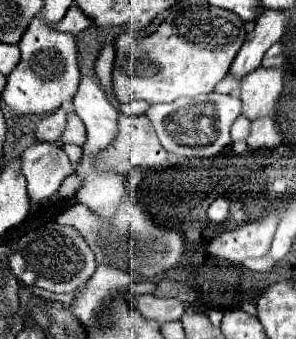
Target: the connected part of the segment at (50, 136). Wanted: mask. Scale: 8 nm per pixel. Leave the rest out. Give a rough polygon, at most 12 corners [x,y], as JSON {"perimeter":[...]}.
{"perimeter":[[58,108],[36,124],[36,140],[56,140],[68,110]]}

